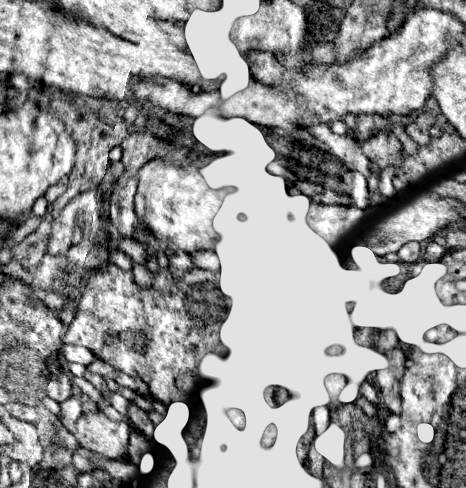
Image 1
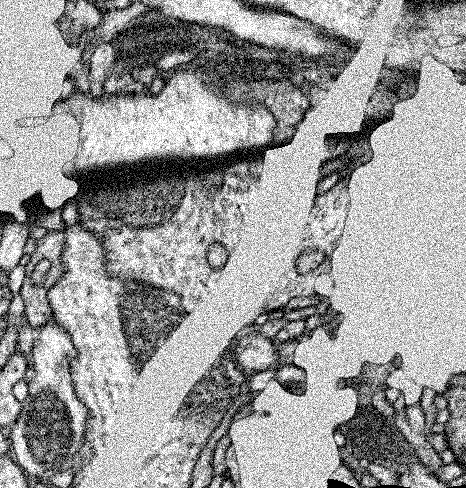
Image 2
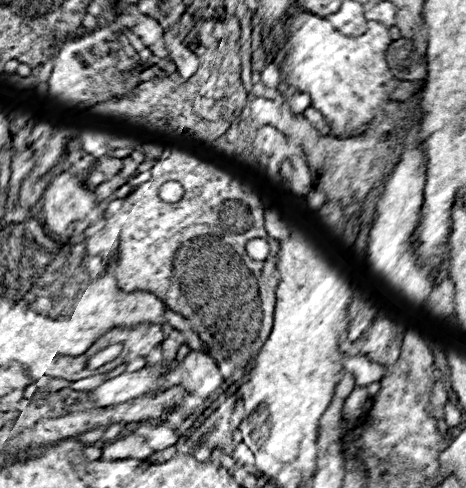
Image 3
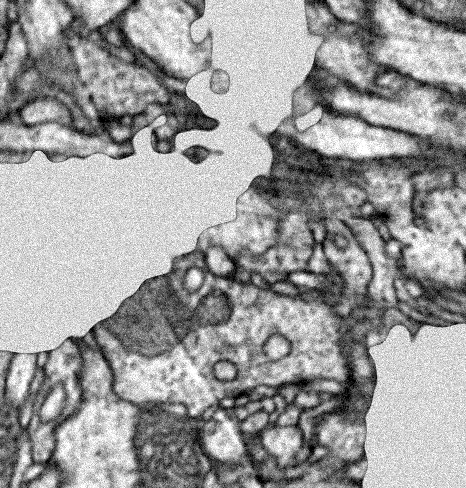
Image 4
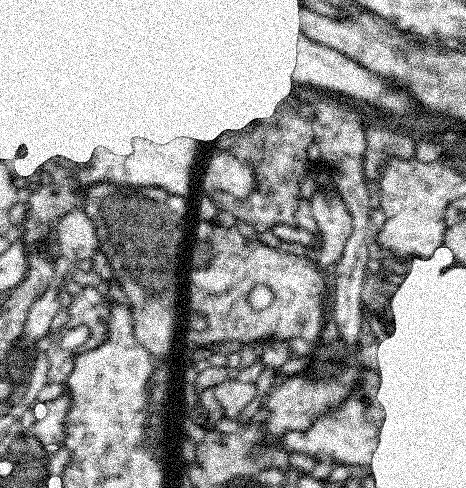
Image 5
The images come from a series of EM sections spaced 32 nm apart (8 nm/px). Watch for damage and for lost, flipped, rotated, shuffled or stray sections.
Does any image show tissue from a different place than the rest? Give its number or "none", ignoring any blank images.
none

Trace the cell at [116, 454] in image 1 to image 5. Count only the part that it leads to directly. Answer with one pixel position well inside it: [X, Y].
[234, 398]

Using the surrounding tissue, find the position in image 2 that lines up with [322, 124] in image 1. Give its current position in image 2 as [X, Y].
[139, 0]

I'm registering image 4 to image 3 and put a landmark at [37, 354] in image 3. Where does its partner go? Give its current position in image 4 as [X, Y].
[88, 456]

